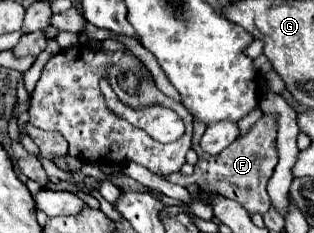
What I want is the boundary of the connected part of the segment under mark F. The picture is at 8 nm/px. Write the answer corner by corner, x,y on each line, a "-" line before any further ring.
264,113
244,137
238,137
228,149
224,149
218,155
202,153
200,147
192,145
192,149
198,153
198,163
194,165
194,173
190,175
192,183
200,185
200,189
218,191
220,195
238,201
242,207
246,207
248,213
264,215
270,209
270,197
266,193
266,183
278,163
276,133
278,133
276,115

